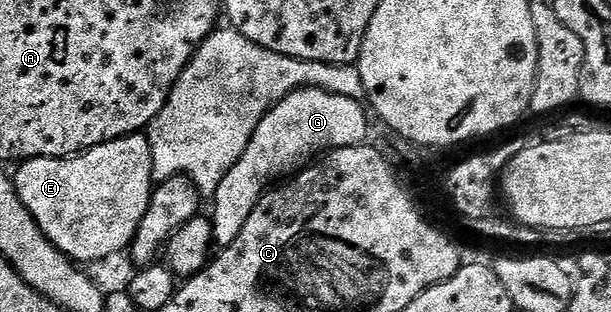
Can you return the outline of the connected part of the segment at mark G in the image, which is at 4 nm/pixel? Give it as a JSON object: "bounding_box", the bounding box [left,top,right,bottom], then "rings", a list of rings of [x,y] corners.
{"bounding_box":[211,88,370,243],"rings":[[[304,88],[287,94],[271,111],[267,111],[259,127],[255,127],[255,135],[251,135],[247,151],[243,151],[239,163],[223,175],[223,183],[219,183],[217,192],[213,194],[211,220],[214,238],[221,243],[235,240],[239,231],[243,231],[243,223],[247,223],[247,215],[255,211],[259,199],[270,186],[300,173],[318,155],[366,144],[368,116],[370,114],[362,102],[338,93]]]}

